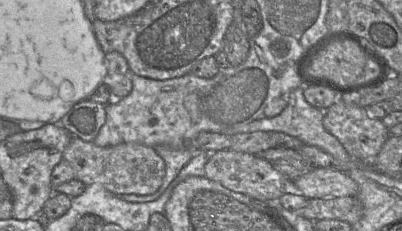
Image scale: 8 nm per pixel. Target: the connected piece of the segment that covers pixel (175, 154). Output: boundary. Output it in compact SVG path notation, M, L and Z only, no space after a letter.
M191 144L184 148L173 149L167 146L158 145L153 147L165 162L166 172L163 183L158 191L150 195L124 194L118 195L127 202L144 203L158 199L167 187L177 177L181 169L192 159L198 152Z

